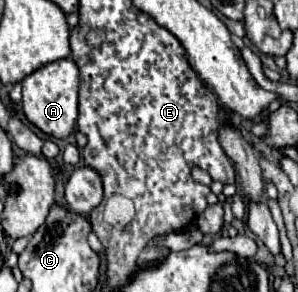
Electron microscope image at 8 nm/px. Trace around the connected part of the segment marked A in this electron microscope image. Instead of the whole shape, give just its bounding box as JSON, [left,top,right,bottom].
[22,58,78,138]

